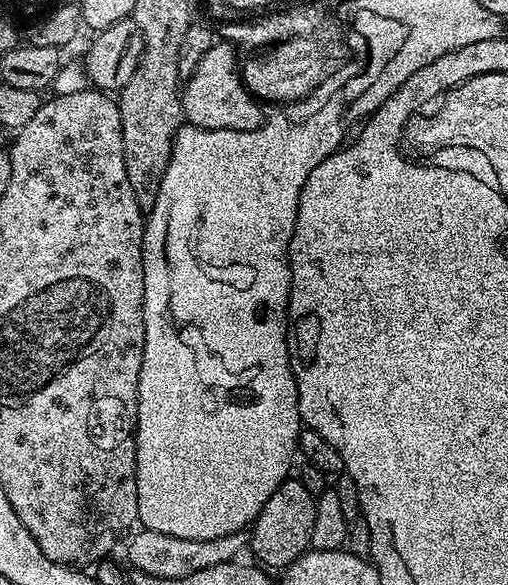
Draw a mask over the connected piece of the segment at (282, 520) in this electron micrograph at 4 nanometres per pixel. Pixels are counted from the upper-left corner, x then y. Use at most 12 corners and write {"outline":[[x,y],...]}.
{"outline":[[299,477],[274,488],[250,527],[261,567],[310,549],[316,498]]}

